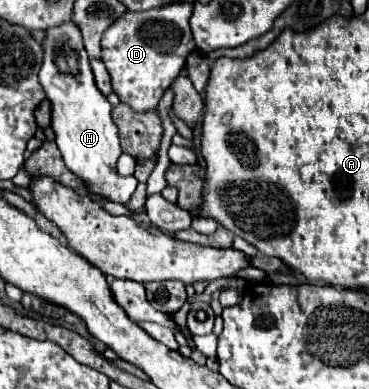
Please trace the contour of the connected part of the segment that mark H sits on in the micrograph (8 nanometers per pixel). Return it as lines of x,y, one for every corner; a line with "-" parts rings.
62,24
58,28
48,28
46,32
48,38
42,42
46,58
40,70
40,84
52,102
52,128
56,132
56,144
62,152
64,164
84,182
88,194
126,206
138,180
134,176
124,178
116,170
116,162
122,156
118,128
110,118
110,102
94,84
94,74
90,72
80,30
76,24

